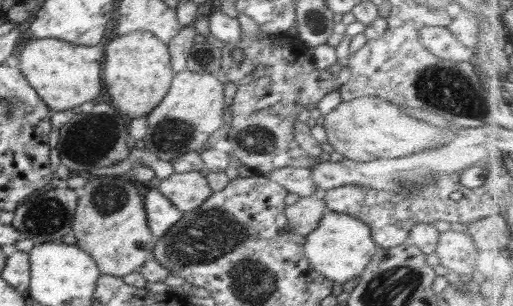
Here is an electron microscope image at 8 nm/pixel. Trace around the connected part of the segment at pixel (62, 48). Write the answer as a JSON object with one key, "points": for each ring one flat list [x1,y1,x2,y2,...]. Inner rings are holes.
{"points":[[32,38,19,52,18,69,37,91,50,110,73,110,84,102,92,102,101,92,104,46,81,46,58,38]]}

